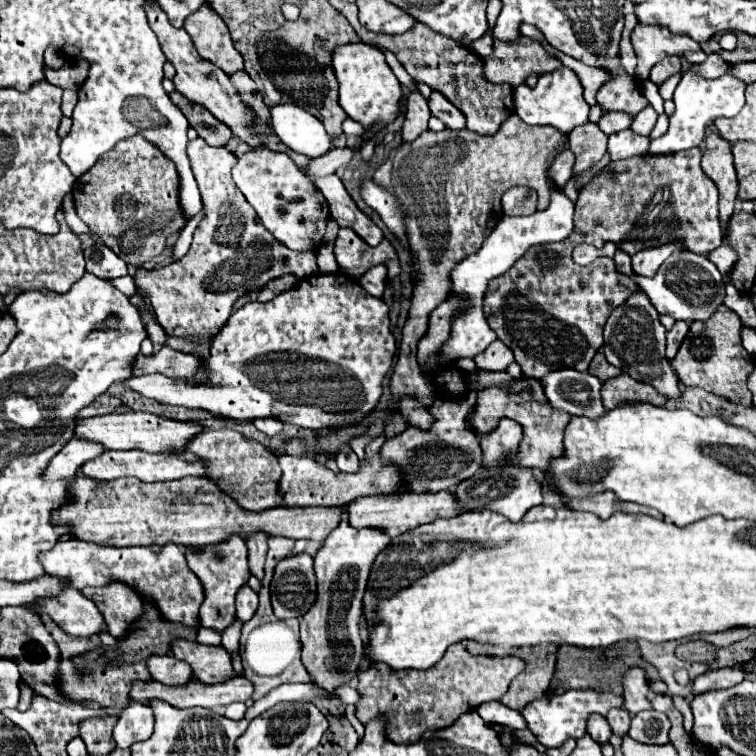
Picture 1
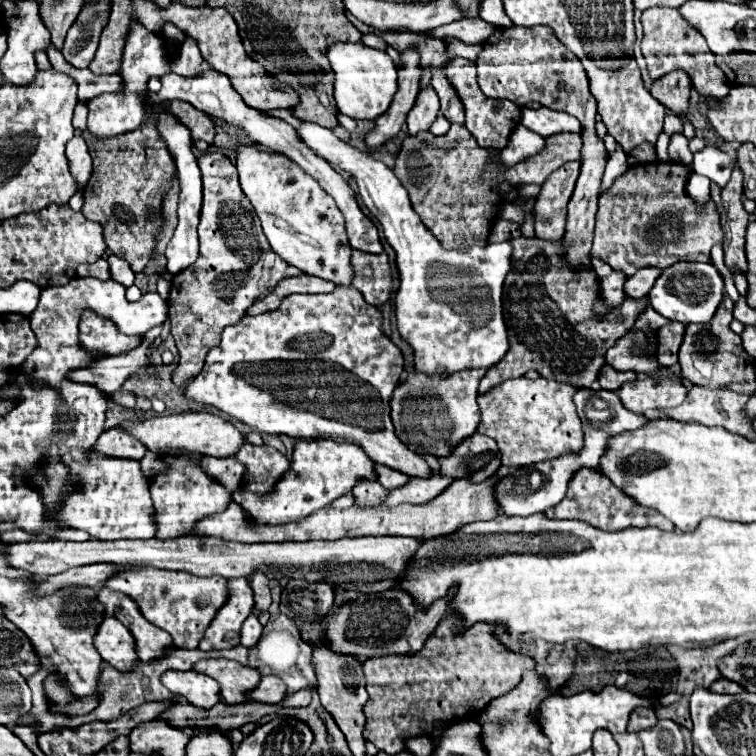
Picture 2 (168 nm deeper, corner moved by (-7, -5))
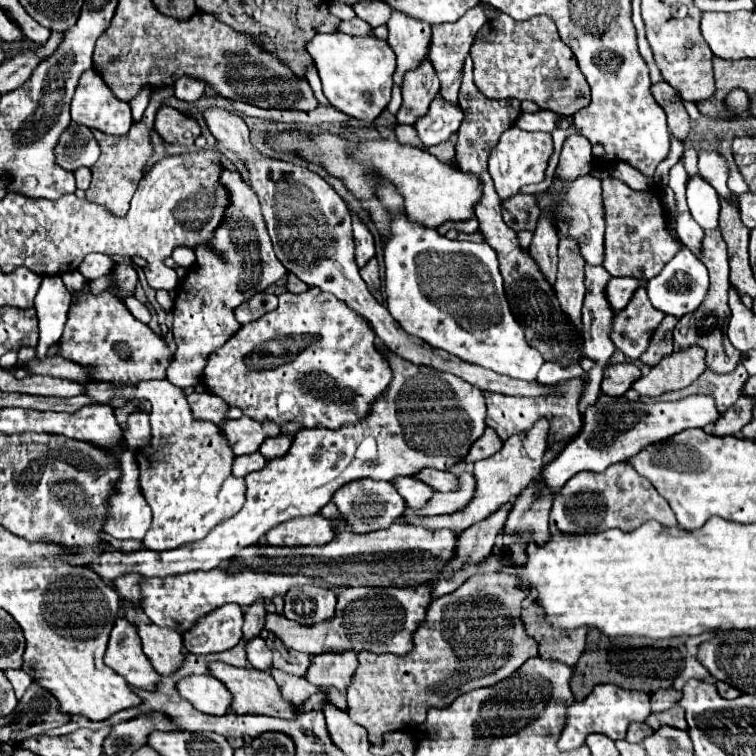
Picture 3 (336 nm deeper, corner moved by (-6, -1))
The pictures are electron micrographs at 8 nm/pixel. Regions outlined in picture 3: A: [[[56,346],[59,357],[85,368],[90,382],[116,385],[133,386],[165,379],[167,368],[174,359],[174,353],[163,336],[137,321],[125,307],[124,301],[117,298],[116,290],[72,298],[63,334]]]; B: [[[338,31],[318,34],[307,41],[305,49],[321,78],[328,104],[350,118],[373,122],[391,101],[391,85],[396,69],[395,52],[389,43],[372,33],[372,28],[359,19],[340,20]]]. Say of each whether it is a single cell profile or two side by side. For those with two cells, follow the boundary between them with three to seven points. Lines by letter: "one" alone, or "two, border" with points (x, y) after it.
A: one
B: two, border (338, 30), (356, 35), (372, 33)

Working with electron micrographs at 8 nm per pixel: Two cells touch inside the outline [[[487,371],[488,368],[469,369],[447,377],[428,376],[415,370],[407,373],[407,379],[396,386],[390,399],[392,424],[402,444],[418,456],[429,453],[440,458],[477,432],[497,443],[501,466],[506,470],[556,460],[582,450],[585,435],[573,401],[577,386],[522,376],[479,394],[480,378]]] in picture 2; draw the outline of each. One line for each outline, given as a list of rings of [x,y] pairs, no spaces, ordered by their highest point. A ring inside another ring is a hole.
[[[488,368],[469,369],[451,373],[447,377],[428,376],[415,370],[407,373],[407,379],[396,386],[390,399],[392,424],[402,444],[418,456],[429,453],[435,458],[440,458],[449,454],[451,448],[458,445],[460,441],[473,436],[481,421],[480,408],[477,403],[479,382],[487,371]]]
[[[522,376],[503,381],[490,391],[479,394],[477,403],[480,408],[481,421],[478,424],[477,433],[487,435],[497,443],[499,453],[501,453],[501,466],[506,470],[578,453],[584,446],[585,435],[574,405],[574,393],[577,393],[577,386],[552,379],[530,380]]]

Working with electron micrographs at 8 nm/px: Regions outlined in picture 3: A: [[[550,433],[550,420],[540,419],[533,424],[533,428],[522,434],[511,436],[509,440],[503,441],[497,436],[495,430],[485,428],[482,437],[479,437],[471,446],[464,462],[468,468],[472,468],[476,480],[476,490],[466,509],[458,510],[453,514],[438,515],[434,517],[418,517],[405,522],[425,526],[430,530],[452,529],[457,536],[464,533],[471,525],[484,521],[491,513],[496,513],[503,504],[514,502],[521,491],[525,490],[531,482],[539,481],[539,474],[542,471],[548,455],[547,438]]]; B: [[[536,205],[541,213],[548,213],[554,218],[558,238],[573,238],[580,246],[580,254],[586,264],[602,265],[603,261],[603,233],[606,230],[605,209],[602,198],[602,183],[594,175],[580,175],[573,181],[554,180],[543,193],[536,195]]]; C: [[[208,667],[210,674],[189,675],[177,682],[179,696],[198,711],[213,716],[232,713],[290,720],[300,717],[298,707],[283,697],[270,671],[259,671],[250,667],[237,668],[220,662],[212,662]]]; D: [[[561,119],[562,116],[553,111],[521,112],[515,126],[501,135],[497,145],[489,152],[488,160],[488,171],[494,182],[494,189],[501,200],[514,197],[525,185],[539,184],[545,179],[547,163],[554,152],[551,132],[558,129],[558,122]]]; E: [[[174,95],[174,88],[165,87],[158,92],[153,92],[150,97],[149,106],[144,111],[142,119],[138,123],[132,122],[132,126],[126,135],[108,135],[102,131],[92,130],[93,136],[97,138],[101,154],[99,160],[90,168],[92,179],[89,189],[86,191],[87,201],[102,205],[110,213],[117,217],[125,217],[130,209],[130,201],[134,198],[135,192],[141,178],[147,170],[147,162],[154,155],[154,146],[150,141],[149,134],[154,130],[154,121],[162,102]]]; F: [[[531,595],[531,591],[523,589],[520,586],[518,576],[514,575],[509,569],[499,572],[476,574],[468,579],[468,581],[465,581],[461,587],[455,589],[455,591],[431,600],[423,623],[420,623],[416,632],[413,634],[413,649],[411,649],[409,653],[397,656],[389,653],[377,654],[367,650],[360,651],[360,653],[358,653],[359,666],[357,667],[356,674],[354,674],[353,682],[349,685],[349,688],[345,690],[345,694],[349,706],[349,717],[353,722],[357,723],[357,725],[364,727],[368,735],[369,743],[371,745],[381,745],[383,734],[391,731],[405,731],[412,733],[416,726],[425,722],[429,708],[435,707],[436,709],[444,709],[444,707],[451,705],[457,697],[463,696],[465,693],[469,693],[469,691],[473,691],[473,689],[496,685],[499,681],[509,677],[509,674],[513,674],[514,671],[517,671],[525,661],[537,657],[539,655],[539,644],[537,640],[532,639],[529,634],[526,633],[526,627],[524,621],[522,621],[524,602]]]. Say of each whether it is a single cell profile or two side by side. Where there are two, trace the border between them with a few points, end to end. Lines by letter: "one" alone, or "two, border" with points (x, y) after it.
A: two, border (504, 441), (503, 446), (496, 453), (484, 459), (479, 459), (472, 468)
B: one
C: two, border (210, 674), (232, 695), (230, 712)
D: two, border (515, 126), (525, 130), (550, 133)
E: one
F: one

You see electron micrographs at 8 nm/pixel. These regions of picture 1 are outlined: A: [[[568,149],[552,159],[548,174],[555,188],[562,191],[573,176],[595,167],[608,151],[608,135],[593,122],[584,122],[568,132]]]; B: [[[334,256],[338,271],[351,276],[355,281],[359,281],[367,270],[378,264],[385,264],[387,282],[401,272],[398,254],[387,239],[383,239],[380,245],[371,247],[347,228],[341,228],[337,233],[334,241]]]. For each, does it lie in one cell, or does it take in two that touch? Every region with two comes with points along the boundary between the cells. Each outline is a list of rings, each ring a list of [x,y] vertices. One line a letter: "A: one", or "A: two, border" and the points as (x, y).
A: two, border (567, 149), (574, 156), (572, 175)
B: one

